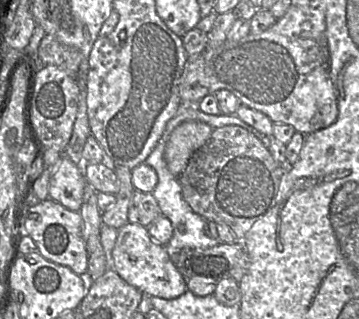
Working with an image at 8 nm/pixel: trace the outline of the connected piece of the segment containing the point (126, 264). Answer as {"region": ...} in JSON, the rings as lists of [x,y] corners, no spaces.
{"region":[[[128,222],[118,229],[112,250],[114,271],[142,294],[163,299],[175,299],[184,294],[187,282],[171,260],[165,246],[154,241],[146,227]]]}

